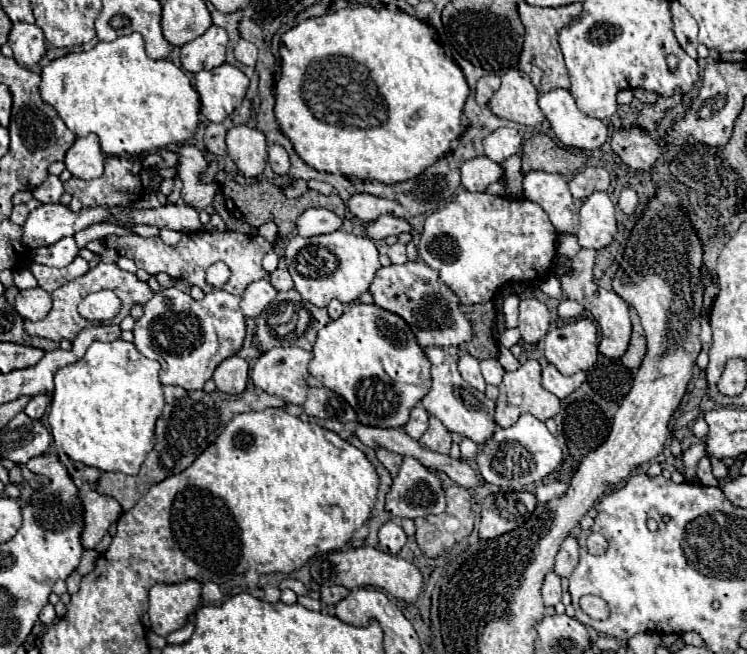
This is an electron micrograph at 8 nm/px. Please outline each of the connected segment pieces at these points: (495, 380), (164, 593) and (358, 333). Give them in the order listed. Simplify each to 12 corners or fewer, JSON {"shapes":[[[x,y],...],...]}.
{"shapes":[[[495,358],[481,360],[487,384],[501,384],[505,370]],[[197,580],[149,590],[153,630],[171,634],[199,606]],[[351,304],[309,372],[359,422],[401,428],[429,362],[399,316]]]}

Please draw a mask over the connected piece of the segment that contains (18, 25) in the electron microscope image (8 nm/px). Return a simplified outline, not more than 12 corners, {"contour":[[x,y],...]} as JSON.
{"contour":[[15,22],[7,44],[17,64],[33,66],[45,54],[39,26]]}

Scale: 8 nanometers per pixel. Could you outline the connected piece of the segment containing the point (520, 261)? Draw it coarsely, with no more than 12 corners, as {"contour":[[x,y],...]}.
{"contour":[[465,190],[417,250],[461,304],[541,281],[541,206]]}

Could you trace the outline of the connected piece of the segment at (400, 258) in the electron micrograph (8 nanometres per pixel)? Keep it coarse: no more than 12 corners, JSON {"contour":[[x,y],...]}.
{"contour":[[403,244],[389,248],[389,258],[393,264],[405,264],[407,254]]}

